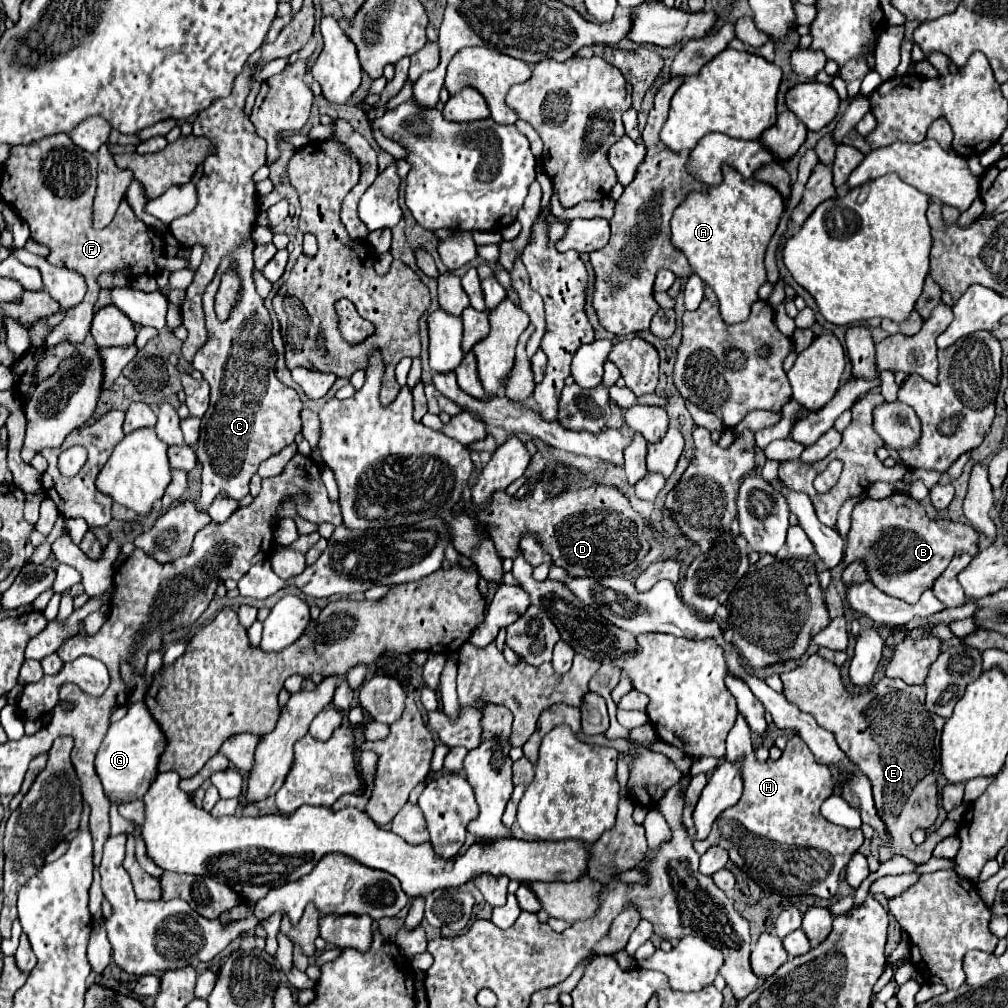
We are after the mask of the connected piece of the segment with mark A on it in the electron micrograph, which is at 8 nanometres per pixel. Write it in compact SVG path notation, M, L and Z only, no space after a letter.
M723 167L721 185L709 187L707 193L691 193L675 209L671 219L673 245L685 253L693 271L715 291L725 323L743 323L751 313L751 305L759 299L757 291L767 281L765 251L779 225L783 209L783 197L775 187L769 187L767 183L761 183L757 179L745 179L739 171L733 171L733 167Z

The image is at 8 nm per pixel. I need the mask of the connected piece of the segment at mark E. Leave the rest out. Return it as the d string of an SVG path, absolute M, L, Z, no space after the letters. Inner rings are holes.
M817 653L793 671L783 673L781 681L789 703L813 715L821 727L833 731L839 747L869 777L875 807L891 835L887 848L883 842L878 850L879 862L883 863L893 855L905 855L915 863L927 863L933 847L913 845L911 833L919 827L929 829L937 819L937 761L941 755L941 727L945 721L927 711L925 689L907 685L901 679L883 677L869 691L855 695L845 689L839 667Z

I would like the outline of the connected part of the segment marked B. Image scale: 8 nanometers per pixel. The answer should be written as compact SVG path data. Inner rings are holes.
M895 491L885 499L865 495L851 513L851 531L843 555L843 565L863 561L873 585L887 595L917 603L925 589L931 589L953 555L965 551L977 555L977 533L969 525L947 519L929 519L925 507L903 491Z

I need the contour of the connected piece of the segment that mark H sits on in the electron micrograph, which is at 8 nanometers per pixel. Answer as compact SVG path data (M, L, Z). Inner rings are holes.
M741 715L727 737L727 759L735 761L739 755L745 757L741 769L745 783L743 797L719 815L707 839L693 843L695 851L705 853L713 845L727 849L729 859L747 871L765 891L783 897L817 895L829 899L837 891L839 874L845 863L849 863L849 855L864 842L861 829L839 829L839 825L819 813L821 803L833 793L835 785L829 769L817 765L799 735L789 739L779 761L759 763L749 747L749 725ZM753 837L769 839L771 845L753 845ZM825 853L829 853L833 865L825 865Z

